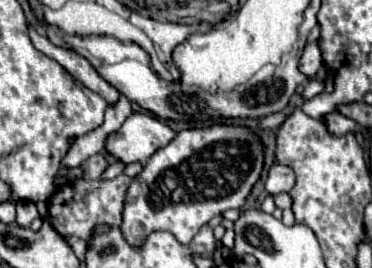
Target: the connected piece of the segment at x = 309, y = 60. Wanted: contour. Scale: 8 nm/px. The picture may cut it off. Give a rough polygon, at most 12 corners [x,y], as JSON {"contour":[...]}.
{"contour":[[309,42],[299,62],[305,76],[315,76],[323,66],[317,42]]}

